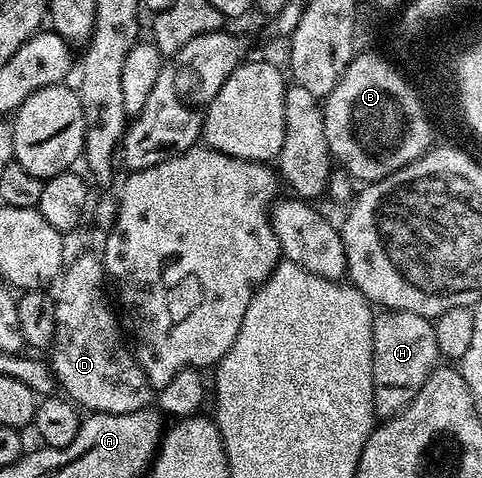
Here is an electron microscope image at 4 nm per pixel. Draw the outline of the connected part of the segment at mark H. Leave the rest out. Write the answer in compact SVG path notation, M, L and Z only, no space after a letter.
M382 309L373 316L373 412L378 419L388 420L413 403L413 397L438 365L433 323L428 318L406 310Z

